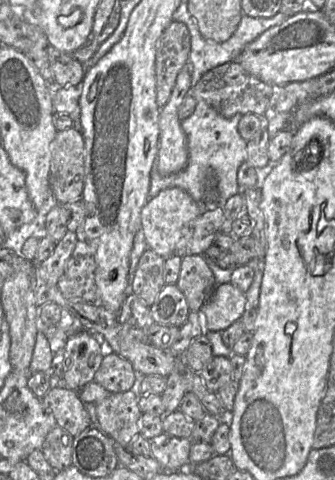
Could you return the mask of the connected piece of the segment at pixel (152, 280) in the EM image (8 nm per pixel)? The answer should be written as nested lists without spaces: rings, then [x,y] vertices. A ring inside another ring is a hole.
[[[147,249],[137,265],[131,284],[131,293],[137,295],[145,305],[151,307],[166,285],[164,279],[164,257]]]

